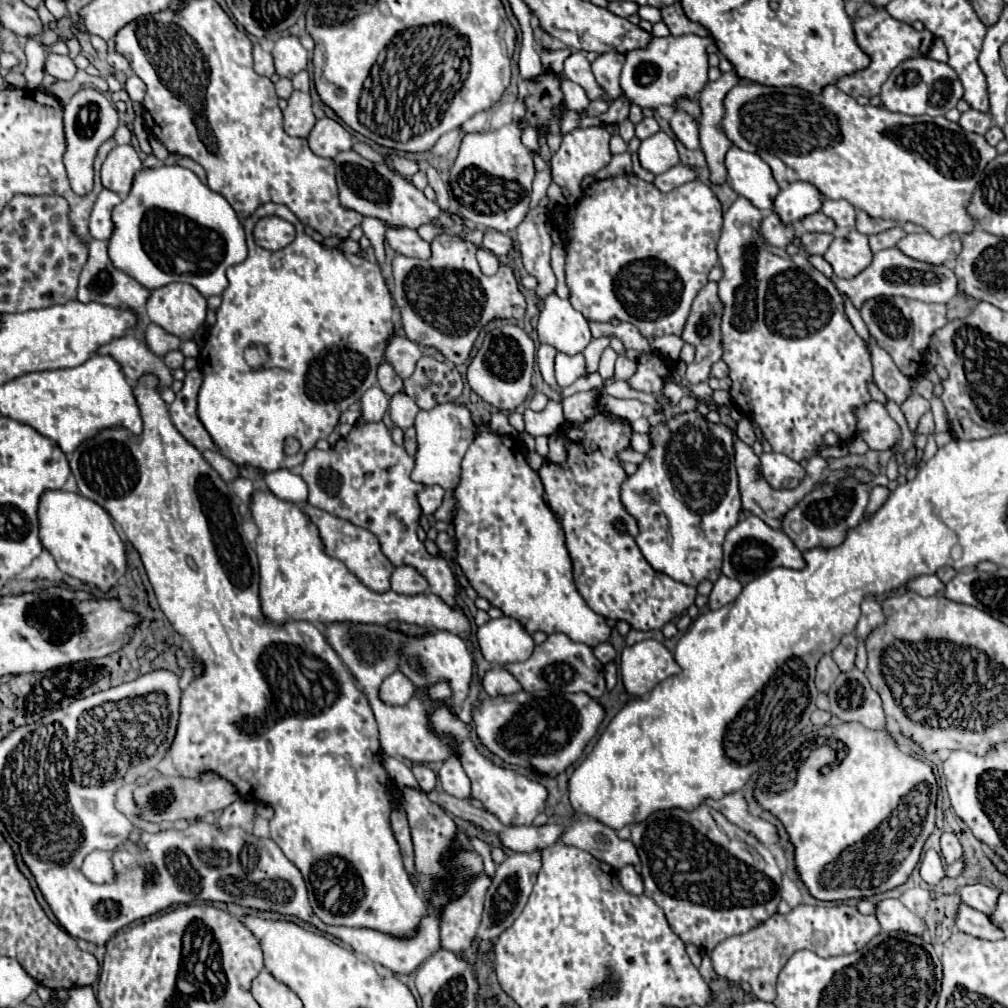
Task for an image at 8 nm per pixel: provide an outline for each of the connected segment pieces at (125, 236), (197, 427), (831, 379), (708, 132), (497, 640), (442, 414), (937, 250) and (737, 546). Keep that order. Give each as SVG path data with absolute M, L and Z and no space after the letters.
M160 165L138 171L128 197L114 207L112 223L114 229L108 239L108 255L112 265L150 291L174 281L182 281L194 285L204 297L222 295L222 291L228 287L226 269L242 263L248 255L242 223L230 203L220 193L204 185L190 169L180 165Z
M192 369L184 377L184 387L180 393L176 393L174 403L170 405L170 419L176 425L176 429L196 447L196 449L214 449L218 451L216 443L212 443L212 437L200 423L196 415L196 397L198 389L202 385L202 373L198 369Z
M738 197L732 207L724 213L724 225L722 225L722 235L718 241L718 257L720 257L720 267L724 271L722 279L718 281L718 295L720 301L724 303L724 315L722 315L722 323L720 323L720 333L722 333L722 361L728 365L730 369L730 379L732 379L732 387L730 387L730 397L734 407L746 415L748 419L752 419L760 429L764 439L772 445L772 449L776 453L784 453L794 461L804 461L814 457L818 451L826 449L824 443L824 435L828 431L836 433L842 443L848 443L850 439L856 437L856 407L864 407L864 403L870 403L870 393L868 393L868 383L872 381L872 363L870 363L870 351L864 343L864 339L854 331L852 323L848 321L846 313L844 313L844 299L842 295L836 291L836 287L832 285L832 281L828 277L824 277L820 271L816 271L804 253L798 255L786 255L786 251L782 249L774 249L770 247L762 233L760 233L760 223L762 223L762 213L746 199L746 197Z
M736 71L722 73L720 79L710 81L702 93L698 95L698 103L702 109L700 117L700 147L706 155L708 169L710 169L710 179L714 183L724 183L726 181L726 167L724 167L724 157L728 149L732 147L732 141L726 137L722 129L722 119L724 119L724 97L728 91L738 85L742 79L736 75Z
M512 617L490 619L476 631L478 647L488 663L508 665L526 661L532 655L534 641Z
M456 403L436 405L430 411L420 411L414 427L418 437L418 451L414 457L416 465L412 471L412 479L422 485L440 485L444 489L454 489L460 479L460 461L478 433L470 411Z
M928 231L904 235L904 239L896 243L896 247L912 259L932 265L942 265L954 259L962 249L958 235L946 235L942 239L934 239Z
M746 515L742 521L736 523L726 535L724 541L724 563L722 573L740 581L742 585L750 583L752 579L760 577L764 571L770 571L774 567L790 567L790 569L802 569L804 559L802 553L796 549L796 545L784 535L780 529L768 527L762 519L756 519L756 515Z

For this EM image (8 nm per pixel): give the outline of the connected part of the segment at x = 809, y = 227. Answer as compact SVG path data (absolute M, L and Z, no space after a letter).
M816 211L812 215L806 215L800 221L800 225L802 225L804 231L824 231L824 233L832 233L836 229L834 221L830 217L826 217L822 211Z

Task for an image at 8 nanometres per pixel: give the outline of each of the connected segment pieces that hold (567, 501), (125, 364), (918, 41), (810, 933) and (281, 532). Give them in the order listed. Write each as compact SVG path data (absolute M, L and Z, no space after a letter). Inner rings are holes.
M596 411L584 423L562 427L560 437L566 445L566 461L552 463L546 459L538 475L544 485L546 503L564 529L566 547L574 565L574 583L590 609L606 619L626 621L636 631L652 631L662 629L686 613L698 591L654 571L634 543L634 535L638 535L636 519L620 503L620 487L628 479L628 473L618 459L620 451L630 449L632 435L634 429L628 421L606 411ZM616 517L628 521L628 535L614 529L612 523Z
M132 331L128 335L122 335L120 339L112 339L112 343L106 343L96 353L98 355L110 355L112 359L116 359L116 363L120 363L122 373L126 375L130 385L136 383L138 377L144 373L156 373L160 377L160 387L172 385L172 381L174 381L172 373L164 365L164 361L158 359L146 347L146 343L136 339Z
M864 3L858 9L856 21L854 21L854 33L856 33L856 41L858 41L860 49L870 57L870 65L866 69L862 69L862 71L856 71L852 75L840 77L836 81L836 87L840 91L848 93L850 97L860 97L860 95L874 97L874 95L878 95L882 83L888 79L888 75L904 59L926 55L928 49L930 49L930 45L932 45L932 41L934 41L934 37L932 37L930 31L926 31L926 29L924 31L916 31L908 23L900 23L900 21L892 19L884 7L876 9L870 3Z
M798 905L786 915L772 915L748 933L734 935L718 943L708 955L712 959L714 971L730 981L746 981L752 993L760 1001L774 1001L776 997L776 977L784 963L798 949L810 949L820 957L848 955L860 951L880 933L880 923L874 915L862 915L856 907L836 905L836 907L810 907Z
M256 487L250 499L250 511L258 527L256 555L260 561L260 601L262 611L270 621L284 623L304 619L310 623L378 623L392 621L442 629L468 637L470 623L460 609L452 609L436 595L398 595L386 591L384 595L364 587L338 559L324 551L318 527L302 511L300 505L278 499L270 489Z

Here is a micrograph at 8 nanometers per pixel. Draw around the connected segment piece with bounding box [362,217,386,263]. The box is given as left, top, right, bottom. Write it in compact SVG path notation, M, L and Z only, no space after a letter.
M366 217L362 221L362 229L364 229L364 235L370 239L370 243L374 247L376 263L384 263L384 231L386 231L386 225L380 219Z

